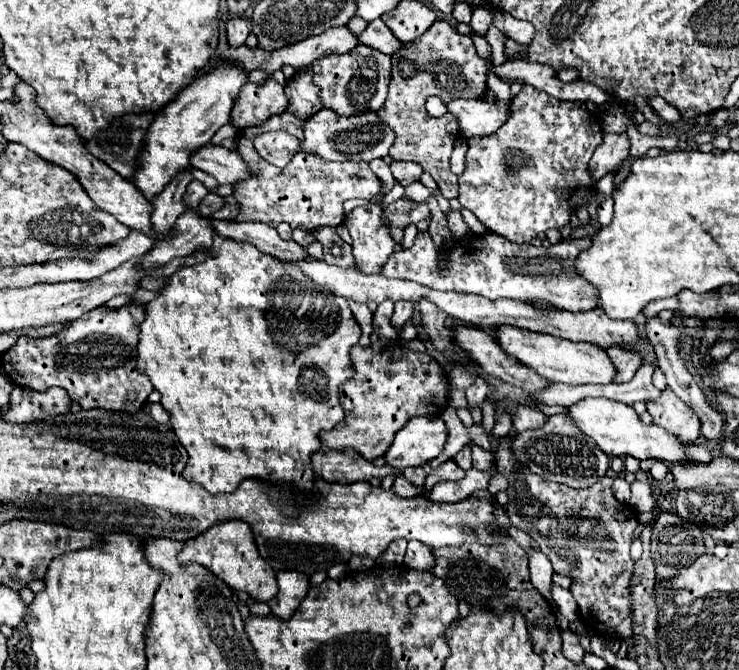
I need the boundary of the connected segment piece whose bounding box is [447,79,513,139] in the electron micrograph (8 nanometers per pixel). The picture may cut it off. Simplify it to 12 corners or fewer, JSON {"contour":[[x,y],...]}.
{"contour":[[499,79],[495,103],[453,99],[447,109],[463,137],[487,137],[511,115],[509,83]]}

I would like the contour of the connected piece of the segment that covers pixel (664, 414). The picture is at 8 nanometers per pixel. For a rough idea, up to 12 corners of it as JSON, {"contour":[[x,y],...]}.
{"contour":[[671,389],[647,411],[683,441],[701,437],[699,417]]}

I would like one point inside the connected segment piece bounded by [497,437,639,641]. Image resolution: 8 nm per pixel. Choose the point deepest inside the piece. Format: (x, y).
(592, 523)

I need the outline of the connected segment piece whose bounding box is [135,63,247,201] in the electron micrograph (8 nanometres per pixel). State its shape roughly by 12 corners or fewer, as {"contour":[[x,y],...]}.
{"contour":[[211,67],[157,113],[135,185],[151,201],[229,123],[247,71]]}

